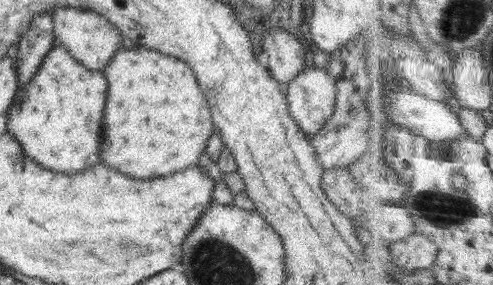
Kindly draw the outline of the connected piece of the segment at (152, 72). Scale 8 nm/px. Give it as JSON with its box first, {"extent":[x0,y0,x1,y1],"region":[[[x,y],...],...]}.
{"extent":[100,45,215,178],"region":[[[139,45],[130,50],[118,50],[105,67],[102,75],[108,81],[108,96],[100,121],[101,163],[116,168],[128,178],[164,177],[198,164],[215,126],[208,101],[192,74],[192,67],[179,58]]]}

